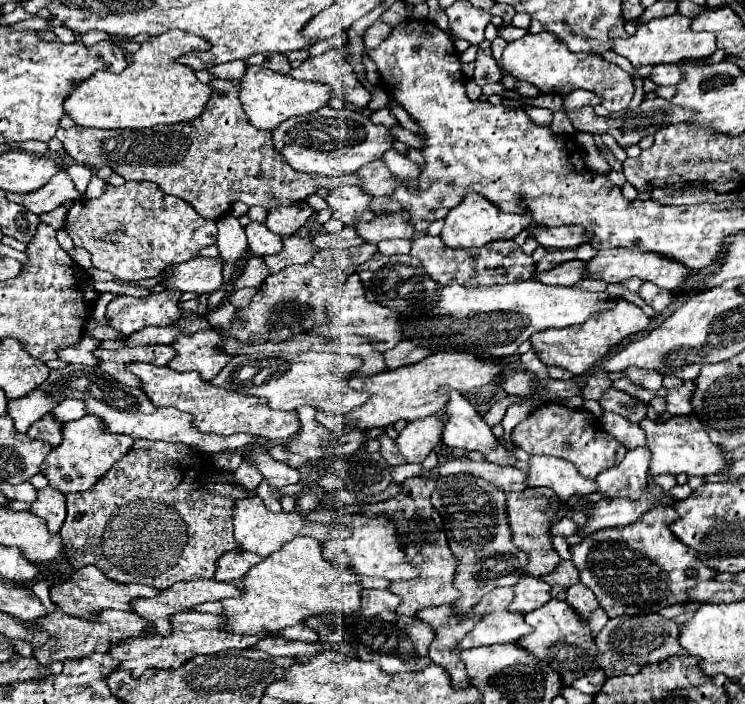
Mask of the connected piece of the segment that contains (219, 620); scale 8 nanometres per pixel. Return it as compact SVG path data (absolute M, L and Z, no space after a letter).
M185 611L185 613L175 613L171 617L173 623L173 633L169 637L143 637L143 639L135 639L135 641L125 641L119 645L113 645L109 649L109 655L121 661L121 671L127 669L133 673L133 677L139 677L145 669L151 667L159 667L159 669L177 669L183 663L187 663L191 657L195 655L209 655L209 653L219 653L225 649L245 649L245 647L253 647L255 643L259 643L263 637L269 637L271 633L257 633L257 635L239 635L239 633L231 633L225 629L219 629L219 625L223 625L223 617L217 615L209 615L209 613L197 613L197 611Z

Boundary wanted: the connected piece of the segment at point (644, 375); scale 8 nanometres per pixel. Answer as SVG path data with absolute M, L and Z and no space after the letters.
M629 367L629 369L625 369L625 373L627 373L627 379L635 386L650 391L657 391L662 387L663 376L656 371L646 372L643 369Z

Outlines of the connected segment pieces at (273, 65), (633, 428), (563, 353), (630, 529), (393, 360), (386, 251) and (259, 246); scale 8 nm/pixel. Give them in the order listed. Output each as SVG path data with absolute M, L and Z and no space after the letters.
M283 54L253 55L247 59L247 65L260 65L281 74L288 74L292 69L287 57Z
M603 413L601 415L601 425L603 425L603 429L607 429L607 433L611 433L627 449L645 445L645 433L643 433L643 429L639 425L631 423L631 421L625 421L621 415Z
M621 299L621 301L617 301L617 305L611 311L605 311L597 317L591 317L583 325L573 325L573 327L567 327L567 329L539 331L531 337L531 343L533 343L533 349L537 351L539 359L545 365L559 365L559 367L571 371L573 375L583 375L597 361L605 359L613 345L619 345L627 337L631 337L639 331L645 331L649 327L649 323L651 323L651 319L637 305Z
M653 507L649 513L645 513L639 521L627 527L613 527L613 529L601 529L591 533L581 545L573 545L573 563L581 571L581 583L587 585L599 605L605 609L609 619L619 615L649 615L657 613L663 607L677 605L677 603L689 603L689 591L701 583L715 579L717 571L709 569L695 551L689 551L687 545L683 545L669 529L669 523L677 521L679 515L673 507Z
M401 341L395 349L391 351L385 351L383 357L389 365L389 369L397 369L399 365L409 365L409 363L415 363L415 361L421 361L423 357L431 355L433 351L423 347L423 345L417 345L413 341Z
M395 239L395 241L381 241L379 243L379 253L383 253L383 255L405 255L409 251L411 251L409 241Z
M253 221L251 225L247 225L245 233L247 233L247 241L249 241L249 247L251 247L253 255L269 257L269 255L275 255L283 249L283 239L277 237L275 233L271 233L261 223Z

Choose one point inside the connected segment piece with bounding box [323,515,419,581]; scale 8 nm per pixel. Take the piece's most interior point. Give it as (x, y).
(374, 549)

